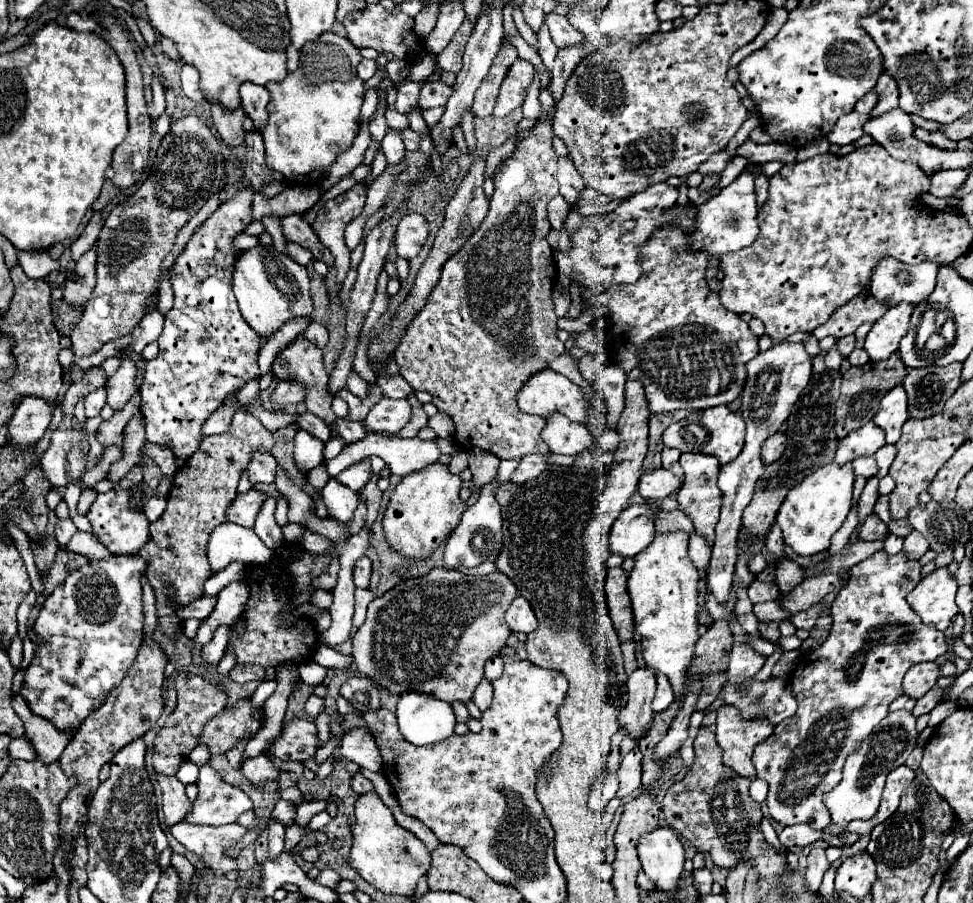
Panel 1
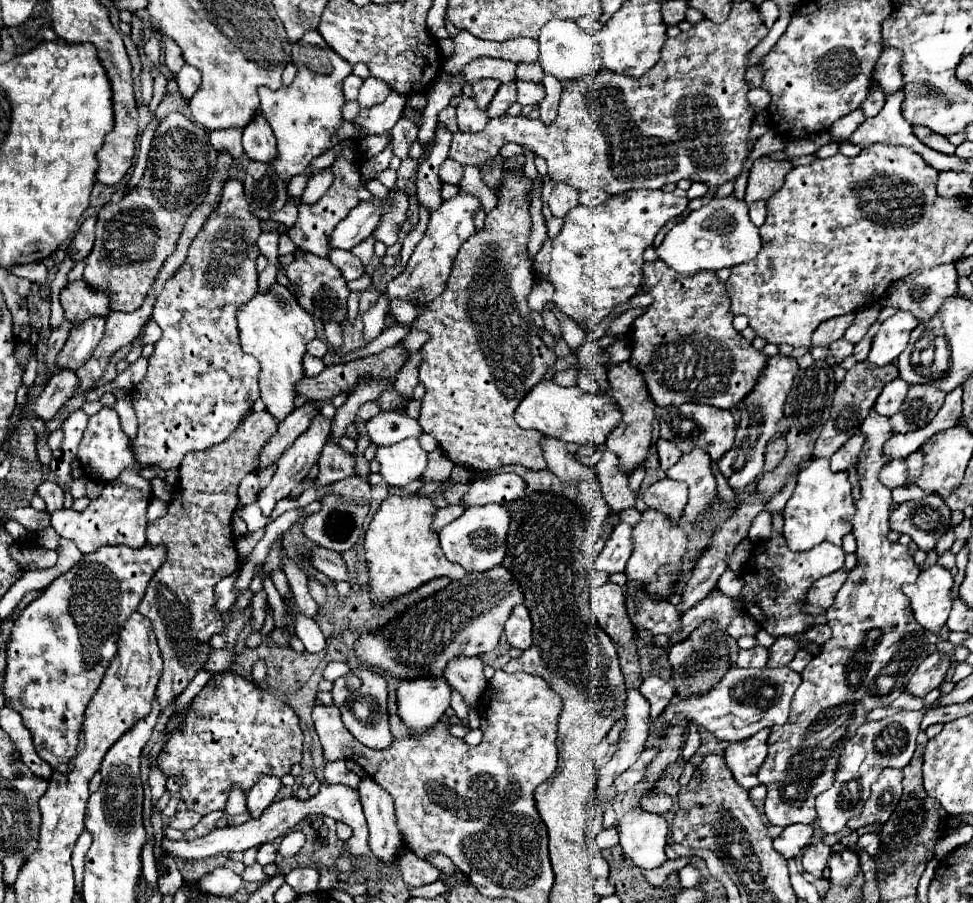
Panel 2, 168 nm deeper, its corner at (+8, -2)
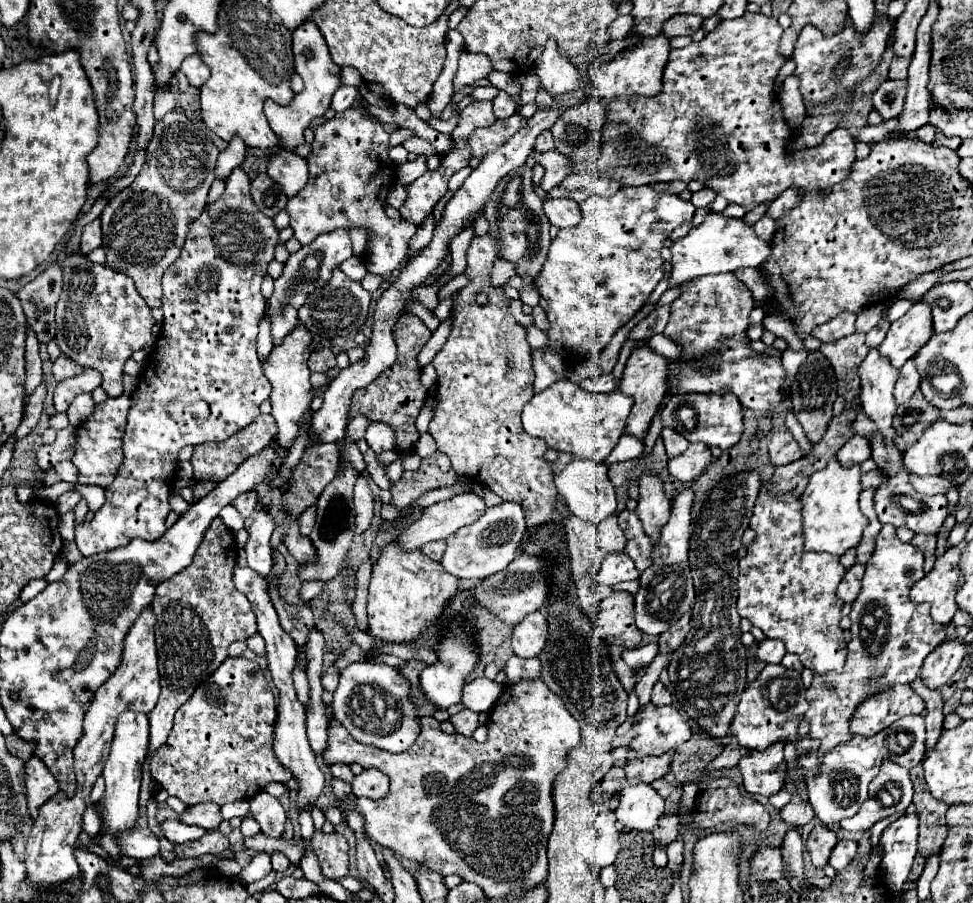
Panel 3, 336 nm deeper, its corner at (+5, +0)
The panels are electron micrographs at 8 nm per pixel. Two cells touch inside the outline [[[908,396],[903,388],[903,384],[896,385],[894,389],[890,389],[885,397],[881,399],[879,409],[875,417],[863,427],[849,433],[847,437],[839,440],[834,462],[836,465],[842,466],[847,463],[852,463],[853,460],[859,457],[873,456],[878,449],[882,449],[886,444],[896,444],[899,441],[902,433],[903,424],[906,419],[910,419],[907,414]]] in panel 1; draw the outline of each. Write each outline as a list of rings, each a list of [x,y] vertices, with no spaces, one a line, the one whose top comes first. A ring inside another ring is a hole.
[[[903,384],[896,385],[894,389],[890,389],[885,397],[881,399],[877,414],[875,414],[872,421],[883,429],[886,444],[896,444],[899,441],[903,424],[906,419],[910,419],[907,410],[908,396]]]
[[[871,420],[839,440],[834,462],[842,466],[852,463],[859,457],[873,456],[884,445],[886,445],[886,437],[883,429]]]

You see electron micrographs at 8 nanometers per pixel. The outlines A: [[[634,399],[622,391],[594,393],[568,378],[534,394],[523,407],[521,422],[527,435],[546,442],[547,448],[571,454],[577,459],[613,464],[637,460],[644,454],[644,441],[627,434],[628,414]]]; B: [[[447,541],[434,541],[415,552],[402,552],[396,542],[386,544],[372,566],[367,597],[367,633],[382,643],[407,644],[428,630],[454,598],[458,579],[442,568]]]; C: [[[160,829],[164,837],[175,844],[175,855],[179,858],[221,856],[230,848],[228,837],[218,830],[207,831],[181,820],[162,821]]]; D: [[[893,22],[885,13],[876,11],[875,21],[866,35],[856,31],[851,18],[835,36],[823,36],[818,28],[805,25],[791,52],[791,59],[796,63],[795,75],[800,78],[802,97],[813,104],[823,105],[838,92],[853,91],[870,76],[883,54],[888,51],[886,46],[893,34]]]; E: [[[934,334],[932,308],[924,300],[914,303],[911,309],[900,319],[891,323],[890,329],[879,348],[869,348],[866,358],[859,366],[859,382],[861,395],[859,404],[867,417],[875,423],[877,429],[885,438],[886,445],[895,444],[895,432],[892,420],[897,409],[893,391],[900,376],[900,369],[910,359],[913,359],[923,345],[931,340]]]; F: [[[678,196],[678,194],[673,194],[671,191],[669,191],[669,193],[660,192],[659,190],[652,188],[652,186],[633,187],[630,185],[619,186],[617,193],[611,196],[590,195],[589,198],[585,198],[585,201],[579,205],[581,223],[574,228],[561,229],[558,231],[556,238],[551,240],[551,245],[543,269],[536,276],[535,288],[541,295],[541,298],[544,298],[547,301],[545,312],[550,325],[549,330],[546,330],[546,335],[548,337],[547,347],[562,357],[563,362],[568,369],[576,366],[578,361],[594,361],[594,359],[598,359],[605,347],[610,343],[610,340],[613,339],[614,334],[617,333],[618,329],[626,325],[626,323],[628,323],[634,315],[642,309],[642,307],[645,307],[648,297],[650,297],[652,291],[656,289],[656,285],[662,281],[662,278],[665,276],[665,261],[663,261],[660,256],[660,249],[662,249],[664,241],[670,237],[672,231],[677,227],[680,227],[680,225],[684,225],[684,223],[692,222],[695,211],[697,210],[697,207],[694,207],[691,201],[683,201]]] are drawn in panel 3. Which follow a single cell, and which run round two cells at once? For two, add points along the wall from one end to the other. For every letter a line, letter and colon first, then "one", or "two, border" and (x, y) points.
A: two, border (626, 434), (617, 441), (615, 447), (606, 457), (605, 463)
B: two, border (418, 550), (432, 560), (440, 562)
C: two, border (207, 831), (200, 838), (175, 845)
D: one
E: two, border (879, 348), (878, 350), (899, 369)
F: one

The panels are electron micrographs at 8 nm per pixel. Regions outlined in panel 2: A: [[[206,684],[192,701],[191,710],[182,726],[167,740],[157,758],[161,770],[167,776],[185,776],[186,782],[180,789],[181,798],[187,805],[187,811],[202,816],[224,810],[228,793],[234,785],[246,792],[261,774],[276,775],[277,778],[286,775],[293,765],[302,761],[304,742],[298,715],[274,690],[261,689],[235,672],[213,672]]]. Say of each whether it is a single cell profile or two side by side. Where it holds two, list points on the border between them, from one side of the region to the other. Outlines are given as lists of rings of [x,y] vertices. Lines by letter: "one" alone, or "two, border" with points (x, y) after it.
A: one

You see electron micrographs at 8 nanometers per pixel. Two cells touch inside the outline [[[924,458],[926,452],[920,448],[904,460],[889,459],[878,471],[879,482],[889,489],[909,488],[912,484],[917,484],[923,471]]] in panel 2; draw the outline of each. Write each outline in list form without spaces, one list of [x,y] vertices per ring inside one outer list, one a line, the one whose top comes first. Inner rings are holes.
[[[921,448],[914,451],[904,459],[904,464],[907,467],[907,476],[906,484],[904,487],[910,487],[912,484],[917,484],[917,480],[922,474],[924,458],[926,458],[926,452],[922,451]]]
[[[889,459],[878,471],[878,478],[879,482],[889,489],[904,487],[908,479],[907,467],[904,464],[904,460]]]

